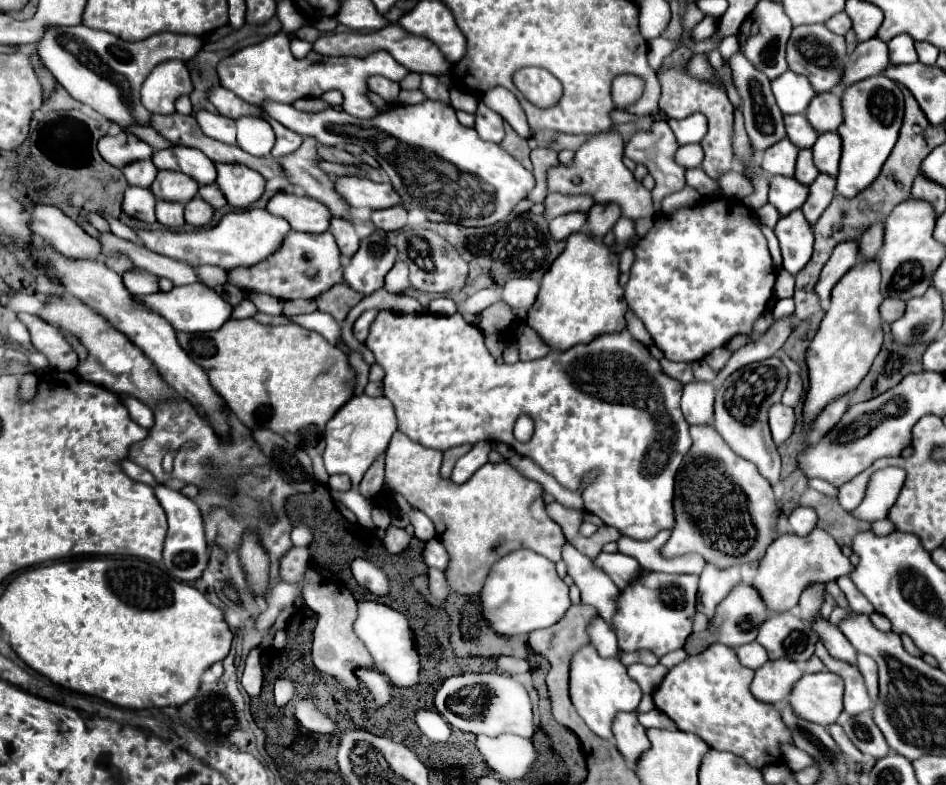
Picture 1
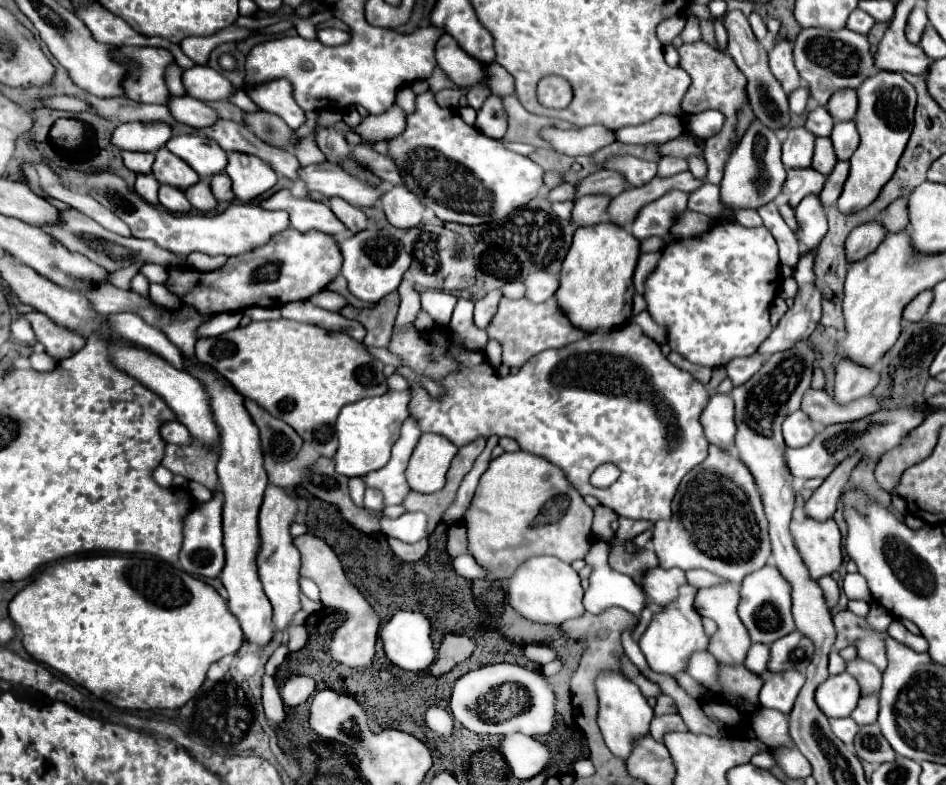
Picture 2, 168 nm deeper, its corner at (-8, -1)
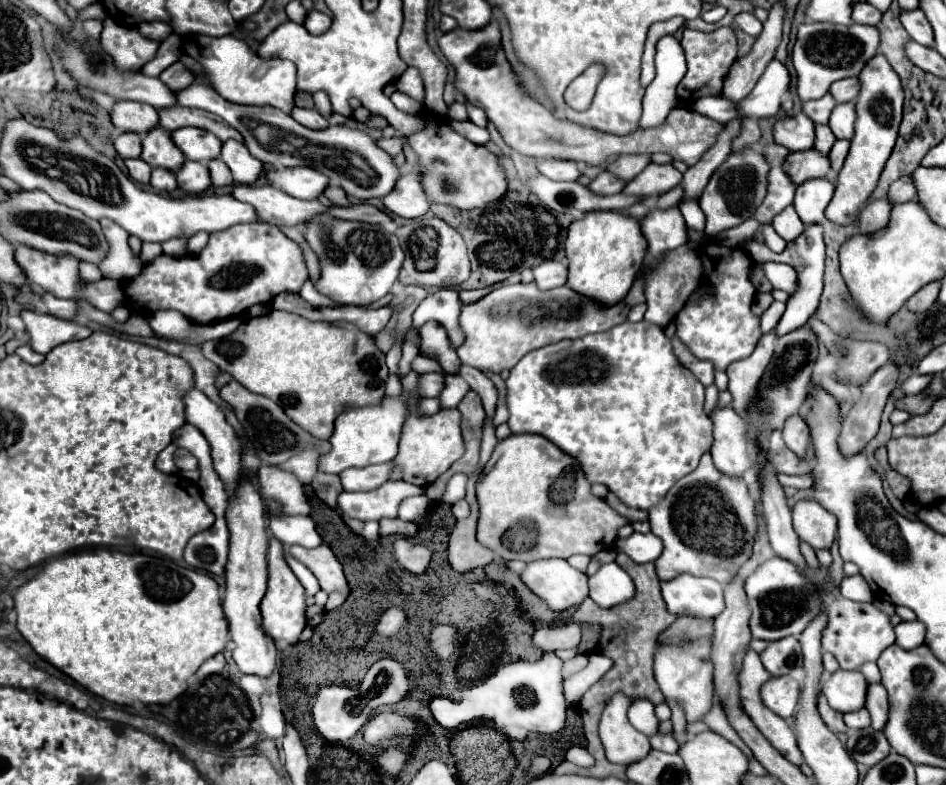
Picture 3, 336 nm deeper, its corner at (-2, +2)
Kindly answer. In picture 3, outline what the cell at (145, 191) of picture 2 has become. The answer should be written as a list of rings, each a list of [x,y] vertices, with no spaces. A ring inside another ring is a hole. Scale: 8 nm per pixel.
[[[126,159],[126,167],[128,167],[130,177],[132,177],[136,183],[140,183],[140,185],[144,185],[144,187],[150,185],[150,173],[152,173],[152,169],[150,169],[142,159]]]

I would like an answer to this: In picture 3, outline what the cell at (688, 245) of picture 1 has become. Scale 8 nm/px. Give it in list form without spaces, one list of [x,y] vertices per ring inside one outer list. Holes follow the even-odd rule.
[[[708,243],[700,251],[700,259],[702,259],[702,273],[704,273],[704,279],[706,279],[706,289],[702,291],[702,287],[698,287],[690,295],[686,305],[680,309],[680,313],[676,315],[676,337],[698,359],[710,361],[710,363],[714,363],[716,369],[724,371],[730,363],[748,357],[762,337],[760,319],[752,313],[752,303],[756,299],[756,291],[754,291],[754,283],[750,283],[750,267],[754,267],[754,261],[744,249],[724,247],[720,243]]]

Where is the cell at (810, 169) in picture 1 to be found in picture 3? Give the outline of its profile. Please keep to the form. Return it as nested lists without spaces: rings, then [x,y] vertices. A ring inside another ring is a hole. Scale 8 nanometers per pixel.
[[[816,125],[816,141],[814,141],[816,151],[822,151],[822,155],[828,155],[834,141],[836,141],[836,137],[828,125]]]

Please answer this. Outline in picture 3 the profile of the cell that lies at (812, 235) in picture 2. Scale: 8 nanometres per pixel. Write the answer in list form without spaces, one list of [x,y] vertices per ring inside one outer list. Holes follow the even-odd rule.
[[[810,179],[796,189],[794,209],[800,221],[808,227],[810,223],[824,221],[824,209],[834,193],[834,183],[828,179]]]

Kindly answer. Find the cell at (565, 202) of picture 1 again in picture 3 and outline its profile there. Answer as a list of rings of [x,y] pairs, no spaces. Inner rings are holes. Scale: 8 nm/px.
[[[620,155],[614,163],[608,165],[608,173],[616,175],[622,181],[634,179],[646,165],[650,163],[650,155]]]

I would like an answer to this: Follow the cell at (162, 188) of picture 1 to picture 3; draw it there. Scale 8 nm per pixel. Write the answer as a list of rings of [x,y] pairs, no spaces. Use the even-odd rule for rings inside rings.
[[[156,127],[148,131],[148,135],[142,141],[142,155],[140,155],[150,167],[162,167],[168,171],[178,171],[182,163],[186,163],[182,151],[172,143],[170,135]]]

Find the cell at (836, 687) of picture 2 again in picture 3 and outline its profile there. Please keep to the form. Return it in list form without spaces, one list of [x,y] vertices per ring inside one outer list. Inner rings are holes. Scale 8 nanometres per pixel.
[[[838,669],[822,683],[822,693],[832,709],[840,713],[858,711],[864,707],[866,679],[860,671]]]

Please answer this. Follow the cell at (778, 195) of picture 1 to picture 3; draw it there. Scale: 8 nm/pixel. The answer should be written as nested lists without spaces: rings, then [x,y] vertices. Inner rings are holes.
[[[810,149],[810,151],[790,153],[782,169],[786,169],[786,175],[790,175],[790,181],[794,185],[800,185],[808,179],[824,179],[830,171],[830,161],[828,157]]]

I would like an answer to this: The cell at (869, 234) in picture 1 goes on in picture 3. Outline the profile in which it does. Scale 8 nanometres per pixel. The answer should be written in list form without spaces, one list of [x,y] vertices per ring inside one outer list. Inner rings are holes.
[[[902,177],[898,181],[894,181],[890,185],[890,191],[888,191],[888,201],[892,205],[900,205],[900,203],[908,203],[916,199],[916,189],[912,185],[912,177]]]

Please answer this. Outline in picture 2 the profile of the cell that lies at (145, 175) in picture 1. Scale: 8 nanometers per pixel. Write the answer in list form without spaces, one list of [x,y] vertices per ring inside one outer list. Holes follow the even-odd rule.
[[[122,152],[122,160],[126,164],[126,168],[130,168],[136,174],[150,174],[152,172],[152,162],[154,162],[154,154],[152,152]]]

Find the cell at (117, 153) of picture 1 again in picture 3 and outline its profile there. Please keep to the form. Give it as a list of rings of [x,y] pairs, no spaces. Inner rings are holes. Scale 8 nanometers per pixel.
[[[118,101],[112,111],[112,125],[118,131],[134,131],[138,135],[146,135],[154,127],[158,127],[158,111],[146,103],[138,101]]]

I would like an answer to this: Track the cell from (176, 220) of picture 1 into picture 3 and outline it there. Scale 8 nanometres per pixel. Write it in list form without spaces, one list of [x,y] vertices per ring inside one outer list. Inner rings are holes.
[[[152,169],[150,187],[158,193],[172,193],[176,189],[176,175],[166,169]]]

